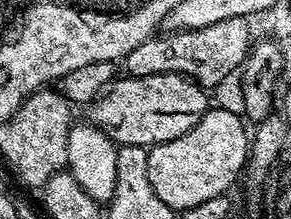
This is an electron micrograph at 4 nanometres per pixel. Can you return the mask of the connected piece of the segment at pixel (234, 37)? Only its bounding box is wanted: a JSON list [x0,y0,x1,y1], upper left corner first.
[122,17,250,90]

